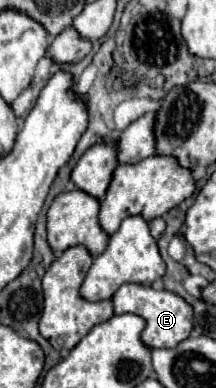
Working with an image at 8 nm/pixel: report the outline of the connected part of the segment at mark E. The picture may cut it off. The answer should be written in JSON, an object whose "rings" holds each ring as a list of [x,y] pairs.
{"rings":[[[122,284],[118,288],[118,292],[112,296],[114,300],[114,314],[138,314],[146,320],[146,330],[142,332],[142,340],[146,346],[150,348],[174,348],[178,342],[186,340],[192,332],[192,306],[178,296],[176,292],[170,292],[166,288],[156,290],[152,286],[144,286],[144,284]]]}

